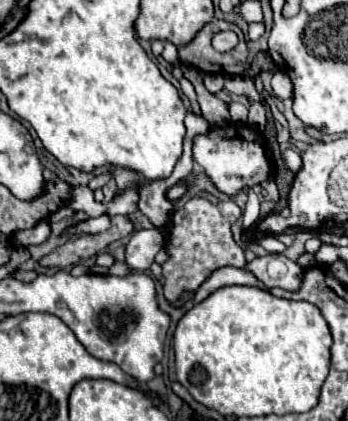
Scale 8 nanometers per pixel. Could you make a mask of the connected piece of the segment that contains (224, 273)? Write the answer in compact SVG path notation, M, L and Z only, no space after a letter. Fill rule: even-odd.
M226 266L226 268L218 268L214 270L206 282L200 284L200 288L194 292L194 304L202 302L204 298L208 298L214 290L222 288L222 286L232 286L232 284L242 284L242 286L258 286L264 288L264 284L260 280L256 280L250 272L242 270L242 268L234 268L234 266Z

